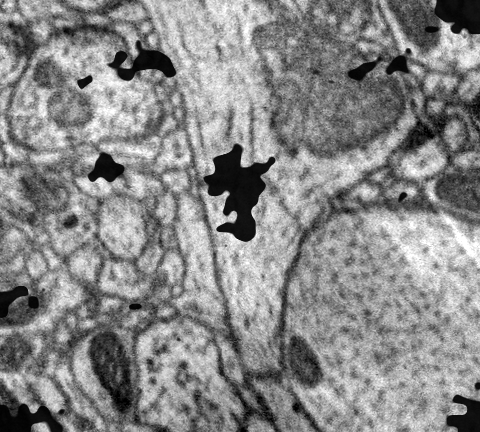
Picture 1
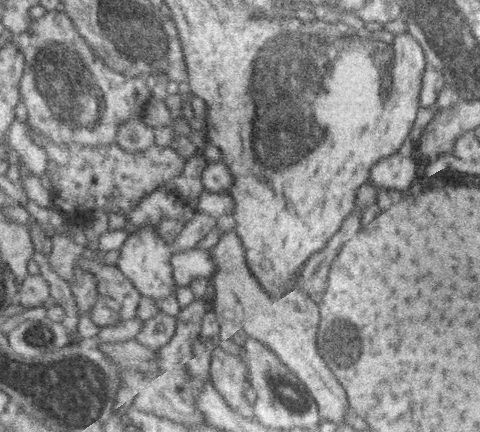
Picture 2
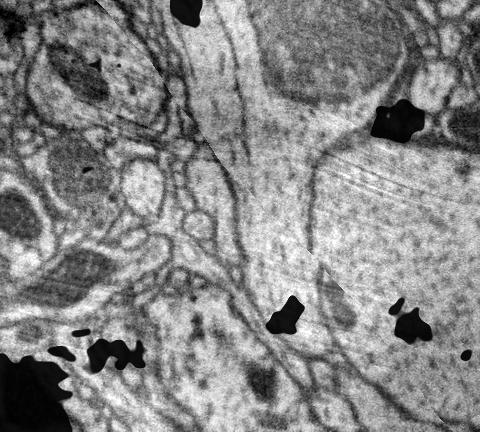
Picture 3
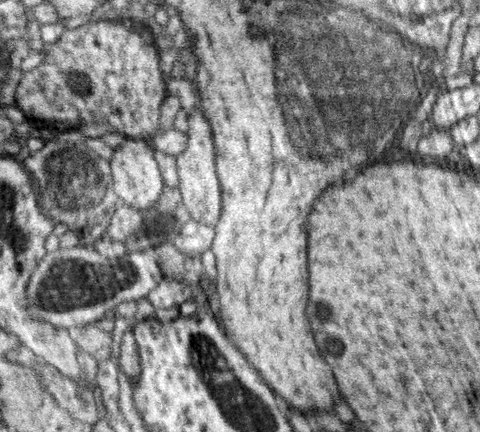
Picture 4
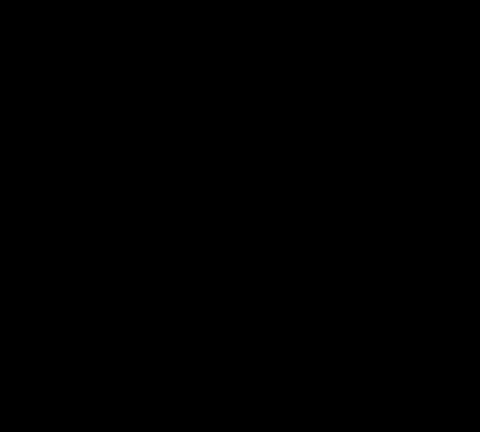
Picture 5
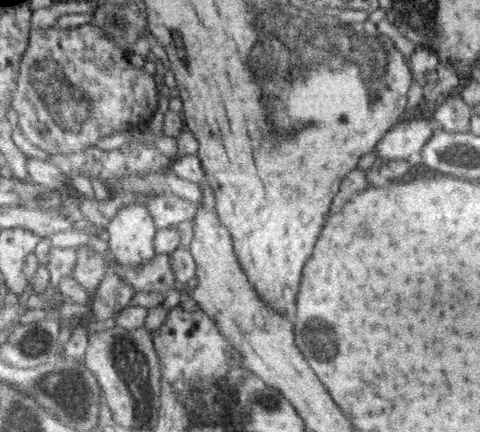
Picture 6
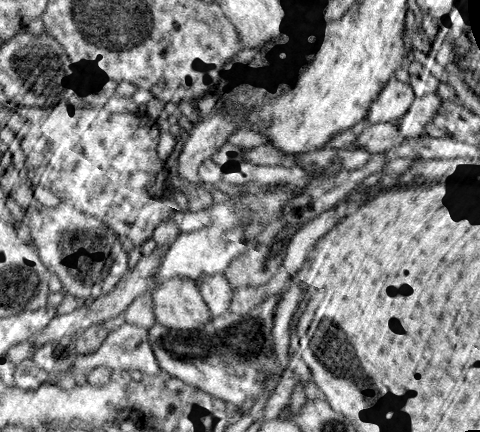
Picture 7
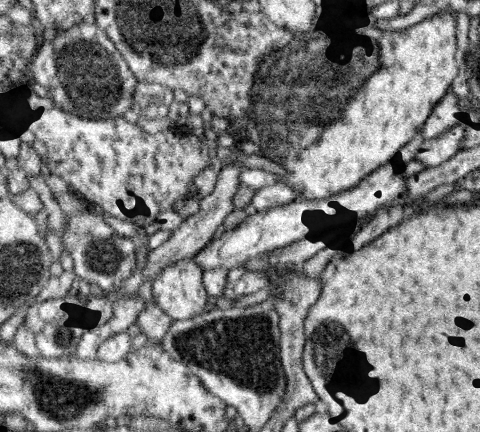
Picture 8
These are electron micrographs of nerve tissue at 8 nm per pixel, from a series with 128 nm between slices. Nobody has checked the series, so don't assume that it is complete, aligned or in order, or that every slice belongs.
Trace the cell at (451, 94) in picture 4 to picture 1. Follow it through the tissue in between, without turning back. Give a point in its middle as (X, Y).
(423, 163)

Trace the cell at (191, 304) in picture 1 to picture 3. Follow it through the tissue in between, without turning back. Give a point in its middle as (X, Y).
(208, 180)

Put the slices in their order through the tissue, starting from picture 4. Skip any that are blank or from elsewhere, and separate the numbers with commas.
4, 3, 1, 6, 2, 8, 7

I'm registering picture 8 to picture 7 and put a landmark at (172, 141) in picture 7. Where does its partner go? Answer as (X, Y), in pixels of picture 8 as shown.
(216, 157)

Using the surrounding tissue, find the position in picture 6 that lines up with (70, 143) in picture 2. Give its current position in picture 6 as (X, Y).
(65, 141)

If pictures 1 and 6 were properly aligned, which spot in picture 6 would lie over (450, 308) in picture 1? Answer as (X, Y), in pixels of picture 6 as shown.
(463, 276)

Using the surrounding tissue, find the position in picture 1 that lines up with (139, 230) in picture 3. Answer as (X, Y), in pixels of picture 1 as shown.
(111, 258)

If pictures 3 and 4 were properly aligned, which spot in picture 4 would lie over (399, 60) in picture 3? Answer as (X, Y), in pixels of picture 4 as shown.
(419, 93)

